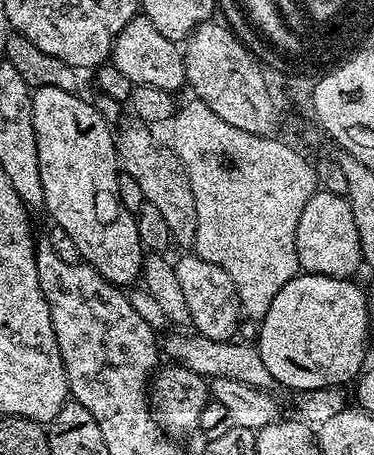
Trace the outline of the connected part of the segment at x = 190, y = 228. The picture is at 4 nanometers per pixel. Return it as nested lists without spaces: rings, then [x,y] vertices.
[[[144,123],[132,124],[122,124],[116,130],[118,166],[127,175],[131,175],[131,179],[135,179],[135,183],[139,183],[145,201],[153,204],[161,212],[163,220],[167,222],[170,238],[176,244],[178,241],[185,247],[192,246],[197,226],[195,195],[191,191],[191,179],[187,179],[185,165],[179,160],[172,148],[165,146],[164,149],[161,145],[153,145],[154,130],[150,126]]]

